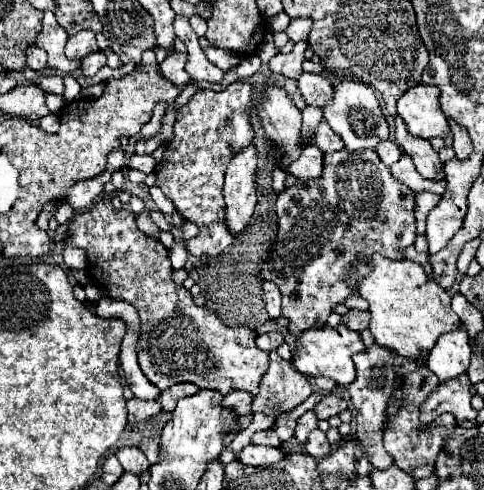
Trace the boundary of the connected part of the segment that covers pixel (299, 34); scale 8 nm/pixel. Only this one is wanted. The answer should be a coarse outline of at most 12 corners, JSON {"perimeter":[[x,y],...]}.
{"perimeter":[[291,19],[285,33],[291,41],[307,41],[311,19]]}

